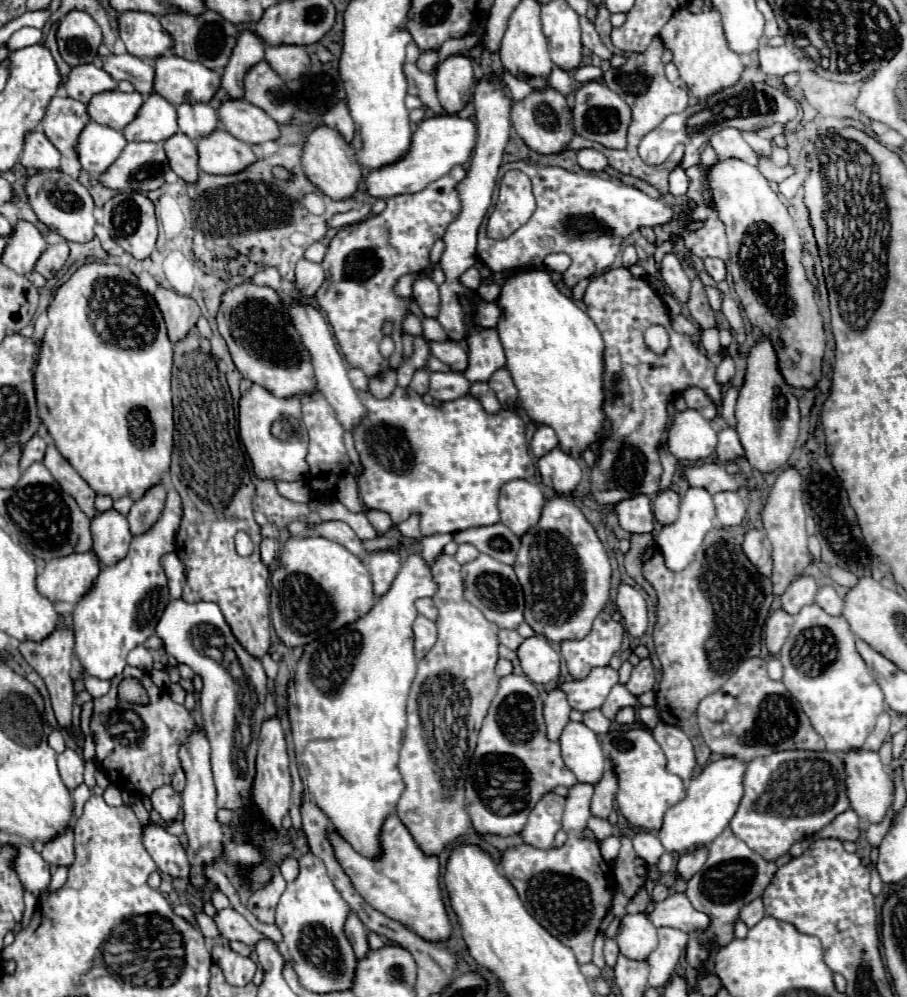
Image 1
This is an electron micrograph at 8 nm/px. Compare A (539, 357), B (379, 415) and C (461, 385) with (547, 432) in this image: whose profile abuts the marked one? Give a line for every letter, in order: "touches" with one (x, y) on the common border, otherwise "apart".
A: touches (553, 430)
B: touches (530, 452)
C: apart

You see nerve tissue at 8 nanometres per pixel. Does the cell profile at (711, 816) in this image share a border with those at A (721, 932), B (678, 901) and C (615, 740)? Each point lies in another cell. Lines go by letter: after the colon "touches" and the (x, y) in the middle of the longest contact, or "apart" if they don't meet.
A: touches (717, 836)
B: apart
C: touches (672, 806)

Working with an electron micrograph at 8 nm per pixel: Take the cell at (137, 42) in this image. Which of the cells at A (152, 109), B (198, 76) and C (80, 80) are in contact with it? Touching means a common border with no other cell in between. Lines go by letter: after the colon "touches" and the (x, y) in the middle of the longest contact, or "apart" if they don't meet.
A: apart
B: touches (160, 56)
C: apart

